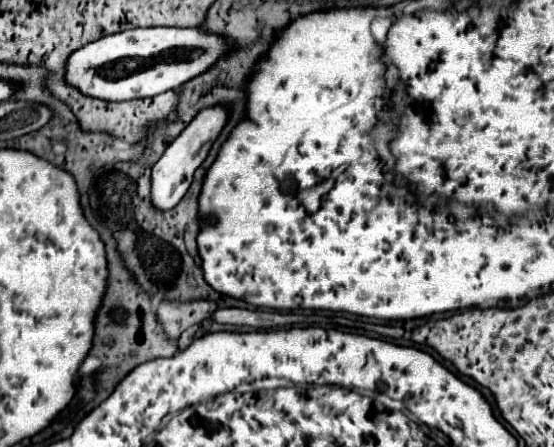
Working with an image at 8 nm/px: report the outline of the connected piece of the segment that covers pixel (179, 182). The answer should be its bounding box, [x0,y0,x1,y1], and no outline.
[150,107,228,213]

